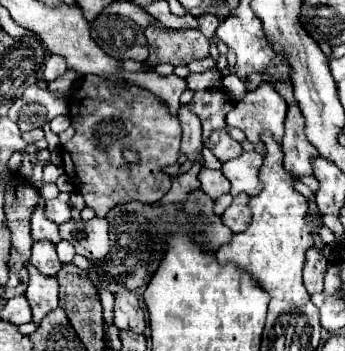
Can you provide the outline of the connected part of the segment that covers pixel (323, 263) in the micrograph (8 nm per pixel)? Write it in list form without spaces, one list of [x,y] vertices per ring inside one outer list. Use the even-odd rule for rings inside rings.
[[[310,248],[306,254],[306,266],[304,266],[304,286],[310,294],[322,292],[324,290],[324,276],[328,268],[328,258],[324,256],[322,250]]]

